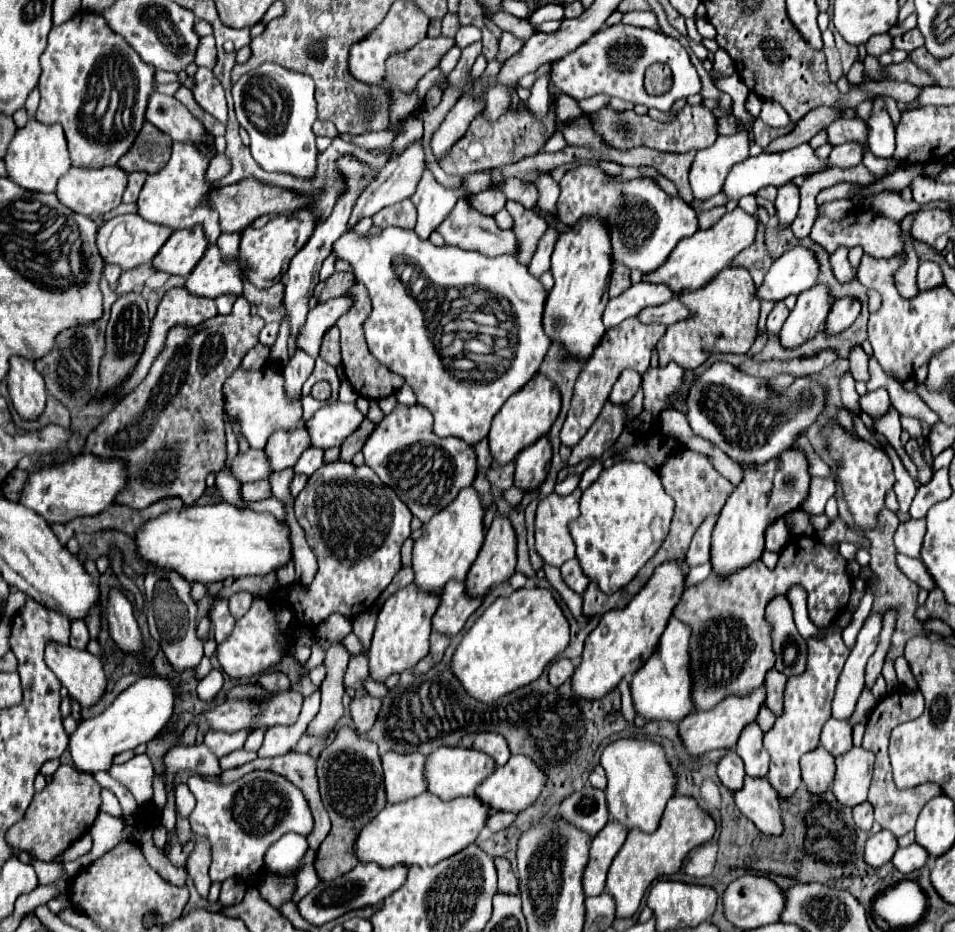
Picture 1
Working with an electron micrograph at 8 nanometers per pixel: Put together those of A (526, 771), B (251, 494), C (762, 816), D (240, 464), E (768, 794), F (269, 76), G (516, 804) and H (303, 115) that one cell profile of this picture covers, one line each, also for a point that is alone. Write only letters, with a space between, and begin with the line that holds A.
A G
B
C E
D
F H

